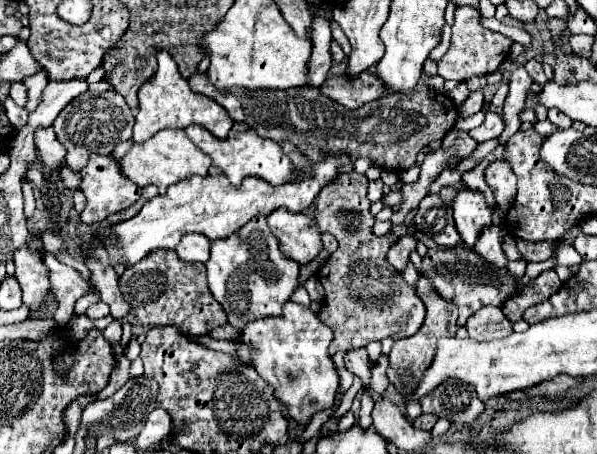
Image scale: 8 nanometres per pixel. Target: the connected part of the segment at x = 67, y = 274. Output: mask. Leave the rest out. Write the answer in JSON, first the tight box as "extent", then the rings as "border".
{"extent":[27,230,89,324],"border":[[[31,230],[27,248],[33,254],[41,256],[41,262],[47,266],[49,270],[49,280],[51,280],[51,292],[59,302],[59,308],[55,312],[55,322],[57,324],[67,324],[69,318],[73,316],[73,306],[75,302],[89,292],[89,282],[85,282],[81,278],[81,274],[71,268],[61,264],[51,252],[45,250],[43,240],[41,240],[41,232],[39,230]]]}

